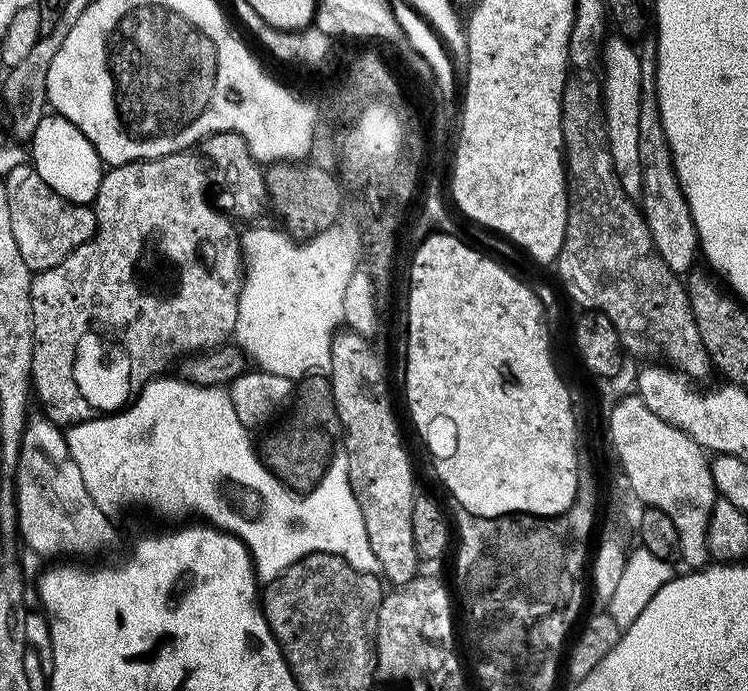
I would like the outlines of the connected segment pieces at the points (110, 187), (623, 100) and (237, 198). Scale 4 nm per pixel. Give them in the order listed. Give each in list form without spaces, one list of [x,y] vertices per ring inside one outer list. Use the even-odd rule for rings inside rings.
[[[185,150],[175,152],[174,154],[166,154],[162,158],[136,160],[133,164],[117,164],[109,167],[107,171],[105,171],[102,182],[98,186],[98,194],[94,201],[96,233],[82,246],[75,248],[65,260],[58,262],[58,266],[54,266],[45,272],[37,272],[33,275],[32,285],[30,286],[30,298],[32,299],[32,391],[35,399],[36,397],[40,399],[40,404],[44,407],[43,415],[51,420],[53,424],[71,426],[80,424],[84,420],[97,419],[101,414],[115,414],[121,411],[121,409],[133,399],[134,394],[139,393],[149,381],[159,377],[161,374],[167,373],[164,371],[166,371],[168,367],[171,369],[181,358],[190,356],[192,353],[206,352],[209,348],[221,347],[221,345],[235,333],[236,319],[238,318],[238,302],[240,301],[240,286],[242,283],[242,253],[240,251],[238,232],[237,229],[232,229],[233,221],[210,199],[210,172],[206,167],[205,161],[201,159],[199,155],[196,155],[196,157],[191,156],[192,154],[191,151]]]
[[[616,36],[605,39],[602,49],[602,83],[604,85],[604,125],[608,131],[608,149],[610,158],[614,158],[614,170],[618,174],[618,182],[622,182],[622,190],[631,200],[639,201],[642,194],[642,163],[638,151],[638,120],[642,101],[642,66],[640,56],[635,47],[632,48]]]
[[[215,132],[213,136],[207,136],[206,139],[201,140],[198,148],[214,173],[215,203],[229,217],[237,221],[238,219],[248,220],[244,222],[255,221],[252,219],[268,204],[268,190],[261,161],[253,158],[245,140],[233,132]]]

